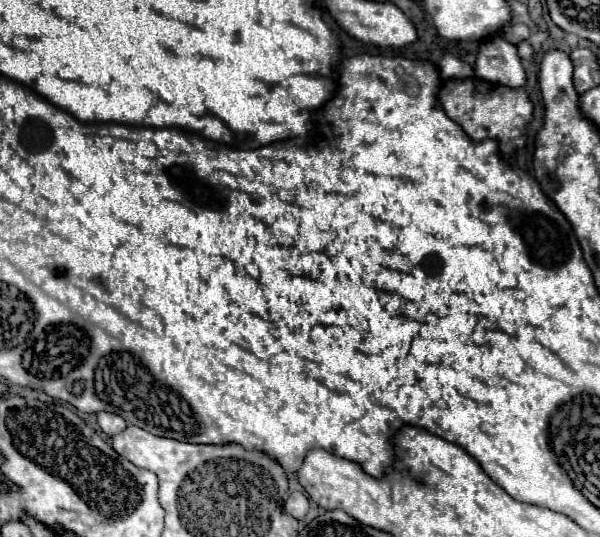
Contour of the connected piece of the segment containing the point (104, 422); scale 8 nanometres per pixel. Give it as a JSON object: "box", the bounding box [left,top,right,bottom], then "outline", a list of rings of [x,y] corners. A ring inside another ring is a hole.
{"box":[98,411,126,437],"outline":[[[100,411],[98,413],[98,425],[102,427],[102,431],[110,437],[110,435],[116,435],[120,431],[126,429],[126,421],[120,417],[120,415],[114,415],[114,413],[106,413],[106,411]]]}

